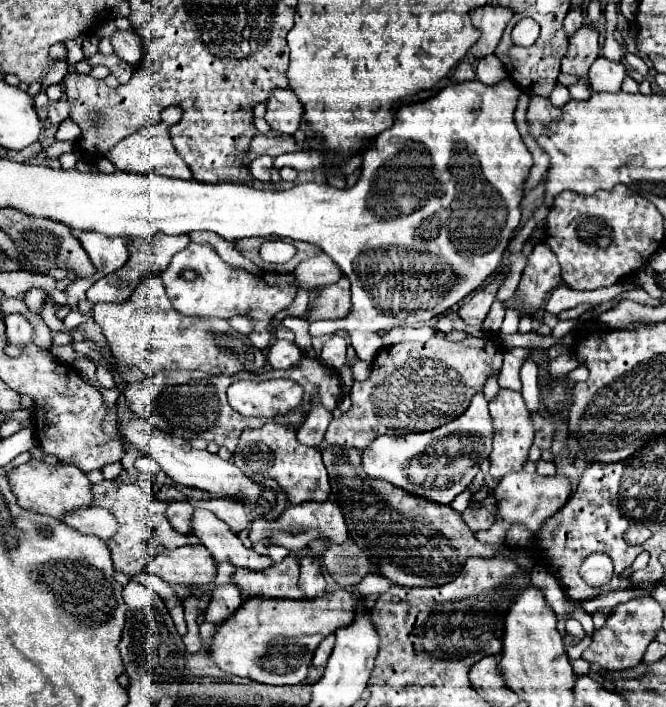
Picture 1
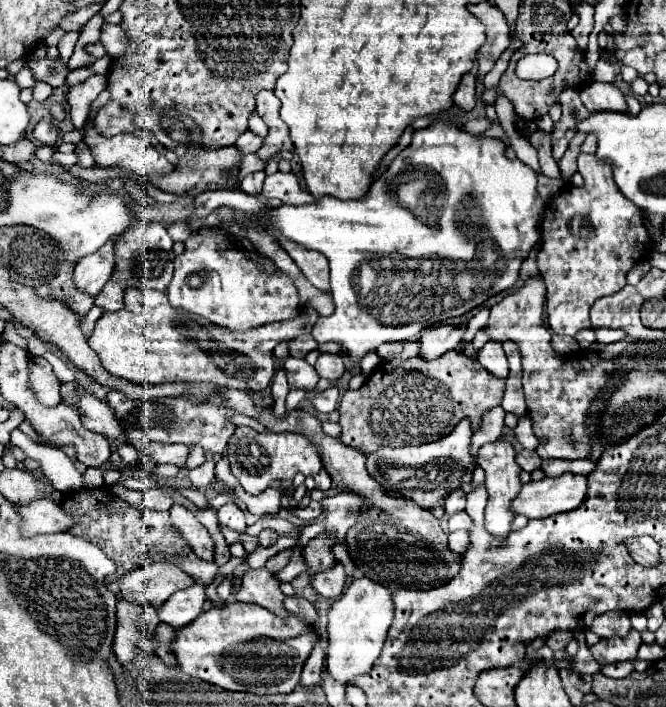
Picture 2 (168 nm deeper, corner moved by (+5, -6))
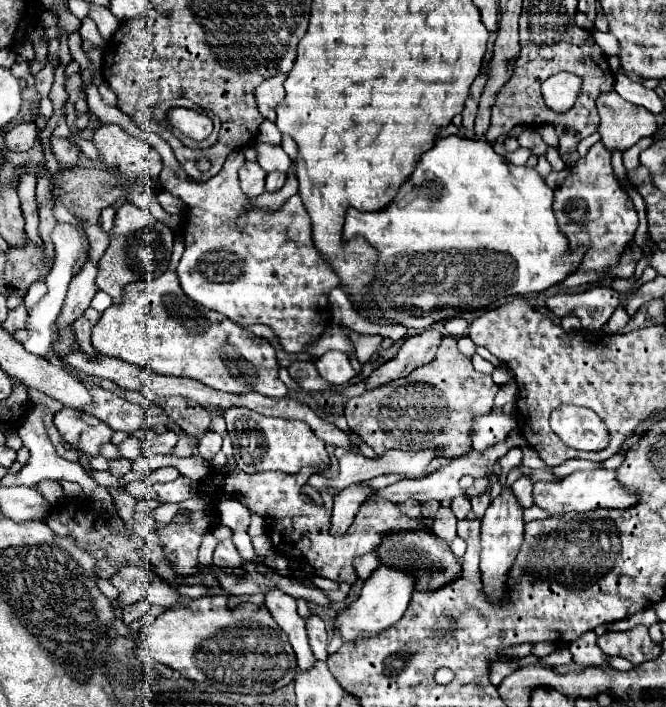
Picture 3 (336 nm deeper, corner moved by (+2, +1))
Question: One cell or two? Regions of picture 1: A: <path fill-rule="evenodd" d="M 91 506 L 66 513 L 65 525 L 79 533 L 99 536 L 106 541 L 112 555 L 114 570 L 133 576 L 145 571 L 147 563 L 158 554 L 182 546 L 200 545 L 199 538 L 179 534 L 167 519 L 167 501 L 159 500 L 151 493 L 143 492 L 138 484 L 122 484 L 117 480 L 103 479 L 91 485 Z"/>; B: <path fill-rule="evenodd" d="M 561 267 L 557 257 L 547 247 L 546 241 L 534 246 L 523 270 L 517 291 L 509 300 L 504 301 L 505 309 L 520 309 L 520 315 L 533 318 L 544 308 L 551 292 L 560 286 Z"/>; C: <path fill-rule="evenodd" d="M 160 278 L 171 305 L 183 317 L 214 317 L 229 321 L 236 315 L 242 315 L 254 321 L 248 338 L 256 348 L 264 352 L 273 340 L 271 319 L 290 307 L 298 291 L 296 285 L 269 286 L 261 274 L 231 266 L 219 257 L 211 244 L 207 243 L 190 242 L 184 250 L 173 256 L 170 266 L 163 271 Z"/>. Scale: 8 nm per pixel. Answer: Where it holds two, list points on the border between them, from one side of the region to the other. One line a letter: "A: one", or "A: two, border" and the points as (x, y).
A: two, border (91, 506), (104, 507), (116, 519), (117, 528), (114, 534), (106, 541)
B: one
C: one

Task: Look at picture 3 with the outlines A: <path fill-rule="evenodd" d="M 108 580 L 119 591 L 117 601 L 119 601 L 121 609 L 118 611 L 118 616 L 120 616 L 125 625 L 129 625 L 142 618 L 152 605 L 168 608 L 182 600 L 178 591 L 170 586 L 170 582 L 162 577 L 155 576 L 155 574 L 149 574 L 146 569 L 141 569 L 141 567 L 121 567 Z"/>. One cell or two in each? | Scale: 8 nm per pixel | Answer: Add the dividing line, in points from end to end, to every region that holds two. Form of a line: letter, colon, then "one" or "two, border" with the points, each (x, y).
A: two, border (152, 604), (143, 597), (121, 607)

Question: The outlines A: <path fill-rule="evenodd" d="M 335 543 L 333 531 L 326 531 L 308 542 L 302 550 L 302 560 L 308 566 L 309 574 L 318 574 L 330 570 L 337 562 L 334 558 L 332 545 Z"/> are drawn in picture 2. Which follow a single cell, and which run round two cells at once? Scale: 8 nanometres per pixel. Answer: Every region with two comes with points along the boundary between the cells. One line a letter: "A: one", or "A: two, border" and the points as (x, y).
A: one

